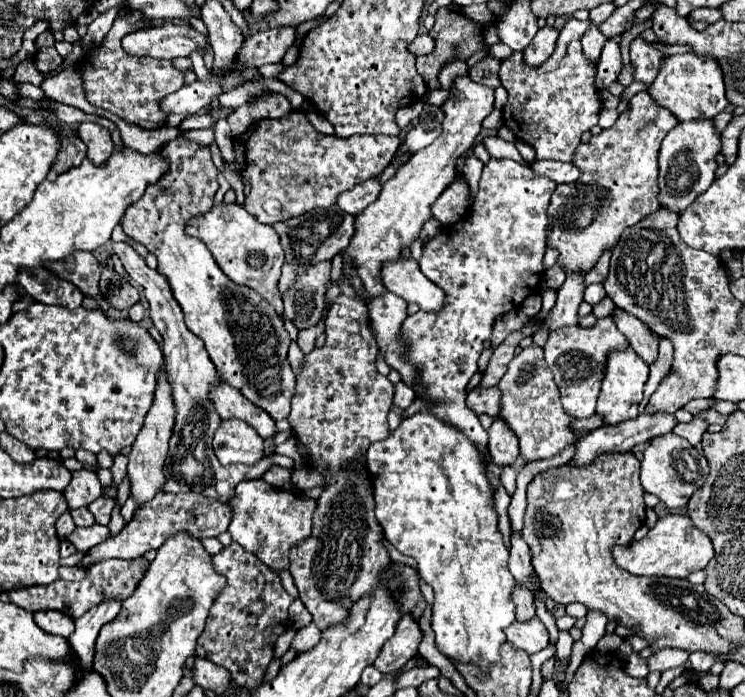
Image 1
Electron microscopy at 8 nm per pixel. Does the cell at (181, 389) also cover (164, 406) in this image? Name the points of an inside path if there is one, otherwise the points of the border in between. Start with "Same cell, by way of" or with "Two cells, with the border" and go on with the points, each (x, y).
Two cells, with the border (164, 486), (167, 479), (164, 475), (164, 465), (167, 459), (169, 442), (173, 435), (176, 416), (173, 395), (165, 372)

